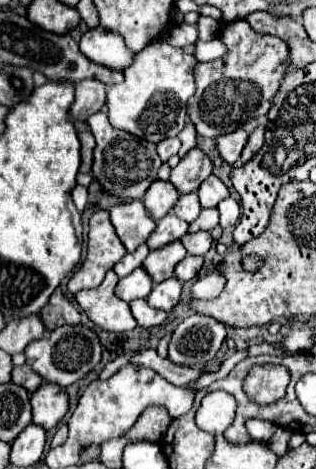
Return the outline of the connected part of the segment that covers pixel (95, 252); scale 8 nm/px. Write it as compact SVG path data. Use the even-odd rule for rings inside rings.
M96 211L90 219L88 257L68 281L68 291L76 295L82 289L98 287L100 281L104 279L104 273L112 269L124 255L126 249L114 233L108 211Z

